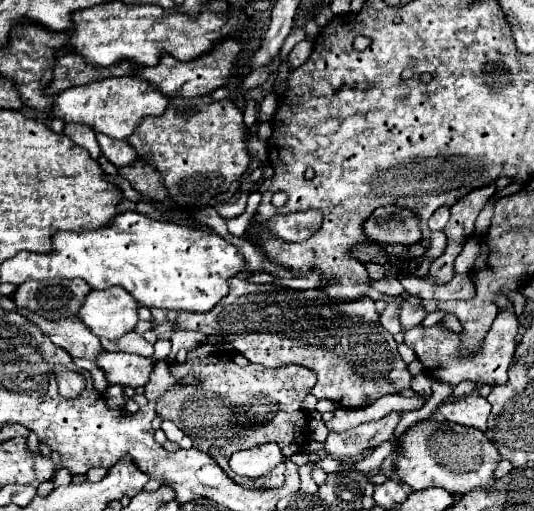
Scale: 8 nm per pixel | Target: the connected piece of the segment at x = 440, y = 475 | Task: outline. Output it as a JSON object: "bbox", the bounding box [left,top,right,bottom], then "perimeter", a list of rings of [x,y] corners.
{"bbox":[393,418,501,494],"perimeter":[[[433,418],[415,422],[397,438],[399,458],[395,458],[393,468],[403,484],[411,490],[425,488],[445,488],[451,494],[471,492],[473,488],[487,488],[495,482],[495,468],[501,460],[497,448],[491,440],[477,428],[459,426],[453,422],[439,422]]]}

